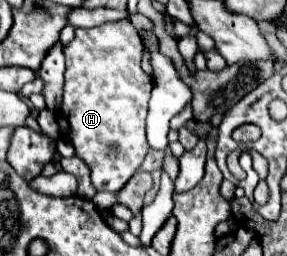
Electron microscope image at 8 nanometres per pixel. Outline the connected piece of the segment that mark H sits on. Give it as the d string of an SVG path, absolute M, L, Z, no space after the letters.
M126 18L118 22L106 22L96 28L76 28L74 40L64 46L66 56L66 82L64 82L64 98L58 114L58 126L62 136L72 142L76 156L86 162L92 172L94 188L98 192L118 194L126 182L140 168L148 144L146 144L146 128L144 120L148 114L148 100L152 90L152 78L142 70L142 40Z

